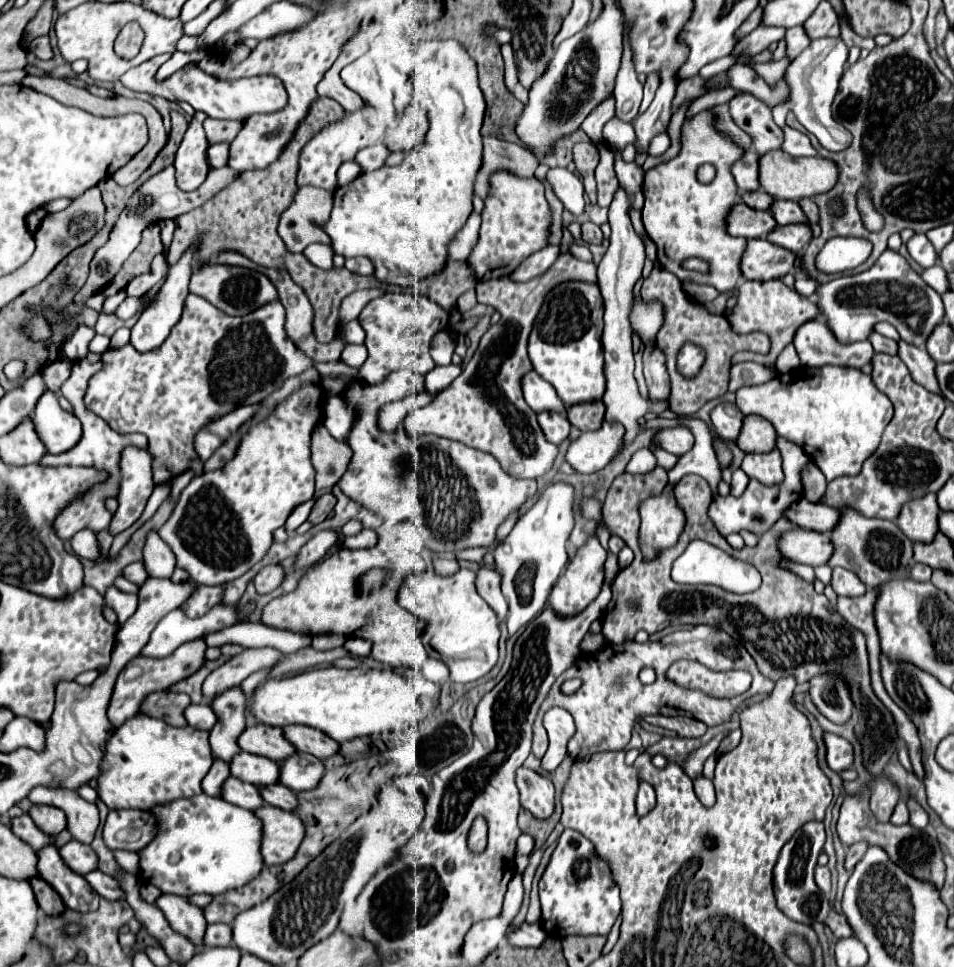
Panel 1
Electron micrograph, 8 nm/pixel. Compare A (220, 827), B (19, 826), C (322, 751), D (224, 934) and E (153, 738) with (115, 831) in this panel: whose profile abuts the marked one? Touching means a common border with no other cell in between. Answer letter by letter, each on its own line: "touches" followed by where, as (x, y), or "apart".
A: touches (155, 831)
B: apart
C: apart
D: apart
E: touches (130, 808)

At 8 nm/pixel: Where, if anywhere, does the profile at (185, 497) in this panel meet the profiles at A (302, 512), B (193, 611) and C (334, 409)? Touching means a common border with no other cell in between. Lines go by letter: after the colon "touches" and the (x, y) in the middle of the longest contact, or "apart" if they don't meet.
A: touches (295, 507)
B: touches (208, 584)
C: touches (323, 408)

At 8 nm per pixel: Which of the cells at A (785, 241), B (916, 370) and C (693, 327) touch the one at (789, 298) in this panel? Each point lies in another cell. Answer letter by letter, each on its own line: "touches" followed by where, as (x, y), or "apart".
A: apart
B: apart
C: touches (748, 332)

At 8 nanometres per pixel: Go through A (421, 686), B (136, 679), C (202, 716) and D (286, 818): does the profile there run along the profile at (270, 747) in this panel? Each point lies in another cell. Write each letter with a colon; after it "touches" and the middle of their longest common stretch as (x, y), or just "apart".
A: touches (268, 725)
B: apart
C: apart
D: apart

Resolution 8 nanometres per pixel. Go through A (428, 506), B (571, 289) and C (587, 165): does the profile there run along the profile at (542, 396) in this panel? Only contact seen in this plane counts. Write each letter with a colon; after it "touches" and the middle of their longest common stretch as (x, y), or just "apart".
A: apart
B: touches (551, 386)
C: apart

